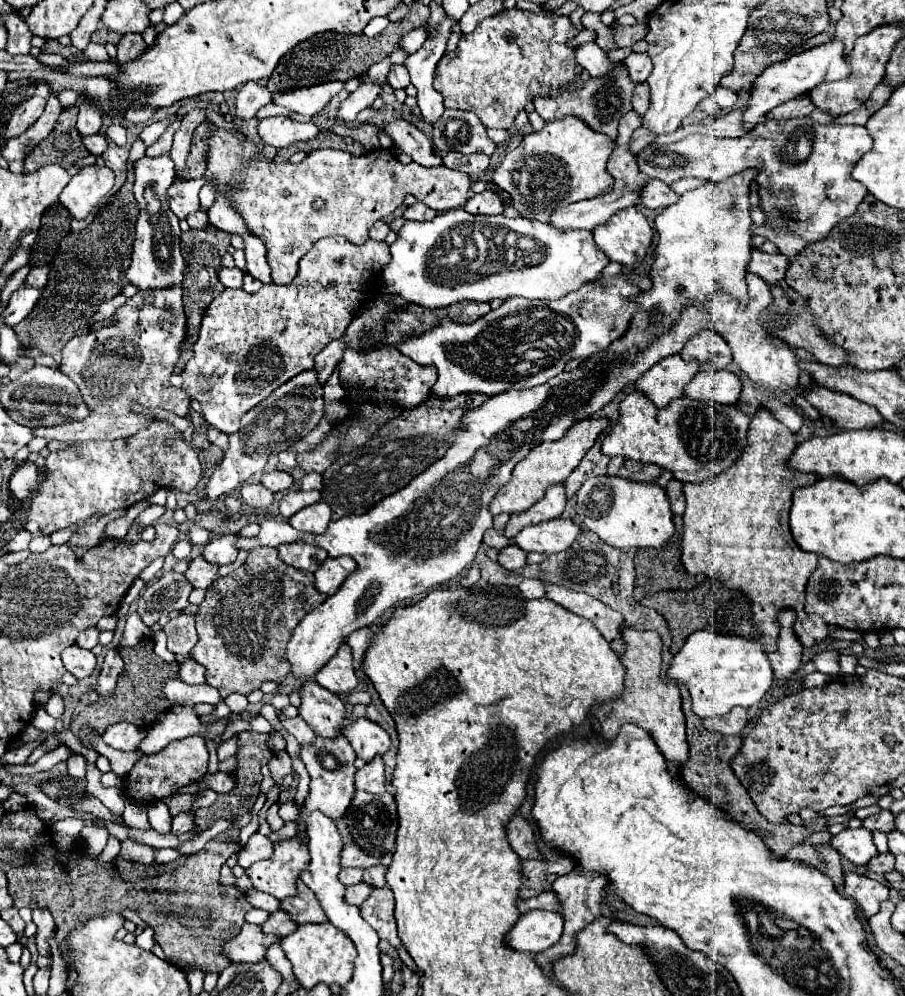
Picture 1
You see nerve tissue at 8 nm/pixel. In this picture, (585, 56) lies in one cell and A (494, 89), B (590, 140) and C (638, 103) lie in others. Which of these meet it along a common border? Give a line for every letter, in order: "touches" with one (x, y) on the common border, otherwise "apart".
A: touches (577, 62)
B: apart
C: apart

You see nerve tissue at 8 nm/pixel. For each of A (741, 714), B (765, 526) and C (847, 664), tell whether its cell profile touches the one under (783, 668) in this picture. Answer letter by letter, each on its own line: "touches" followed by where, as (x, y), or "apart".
A: apart
B: touches (793, 626)
C: apart

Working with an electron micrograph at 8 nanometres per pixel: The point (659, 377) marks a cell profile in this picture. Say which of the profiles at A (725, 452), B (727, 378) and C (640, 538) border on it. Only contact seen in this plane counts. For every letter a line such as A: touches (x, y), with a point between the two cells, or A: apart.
A: touches (653, 401)
B: touches (689, 382)
C: apart

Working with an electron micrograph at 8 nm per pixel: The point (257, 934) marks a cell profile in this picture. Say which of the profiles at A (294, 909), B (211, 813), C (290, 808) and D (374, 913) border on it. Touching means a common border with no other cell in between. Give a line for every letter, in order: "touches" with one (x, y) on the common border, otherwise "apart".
A: apart
B: apart
C: apart
D: apart

